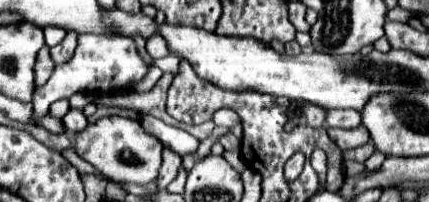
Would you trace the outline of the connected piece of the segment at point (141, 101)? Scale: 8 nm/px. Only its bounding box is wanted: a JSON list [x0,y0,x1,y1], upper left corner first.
[99,74,183,128]

